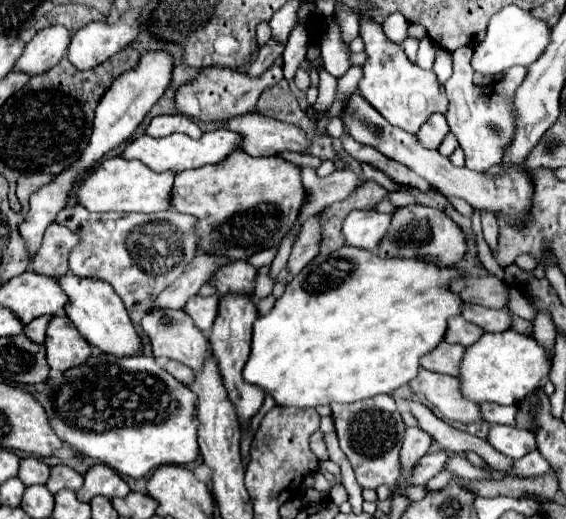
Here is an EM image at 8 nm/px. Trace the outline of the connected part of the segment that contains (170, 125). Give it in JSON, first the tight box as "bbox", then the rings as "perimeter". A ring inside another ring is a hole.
{"bbox":[146,114,202,138],"perimeter":[[[164,114],[164,116],[156,116],[152,118],[152,122],[146,126],[146,134],[152,138],[160,138],[160,136],[168,136],[174,132],[182,132],[190,138],[200,138],[202,130],[198,128],[198,124],[192,118],[186,118],[182,114]]]}

